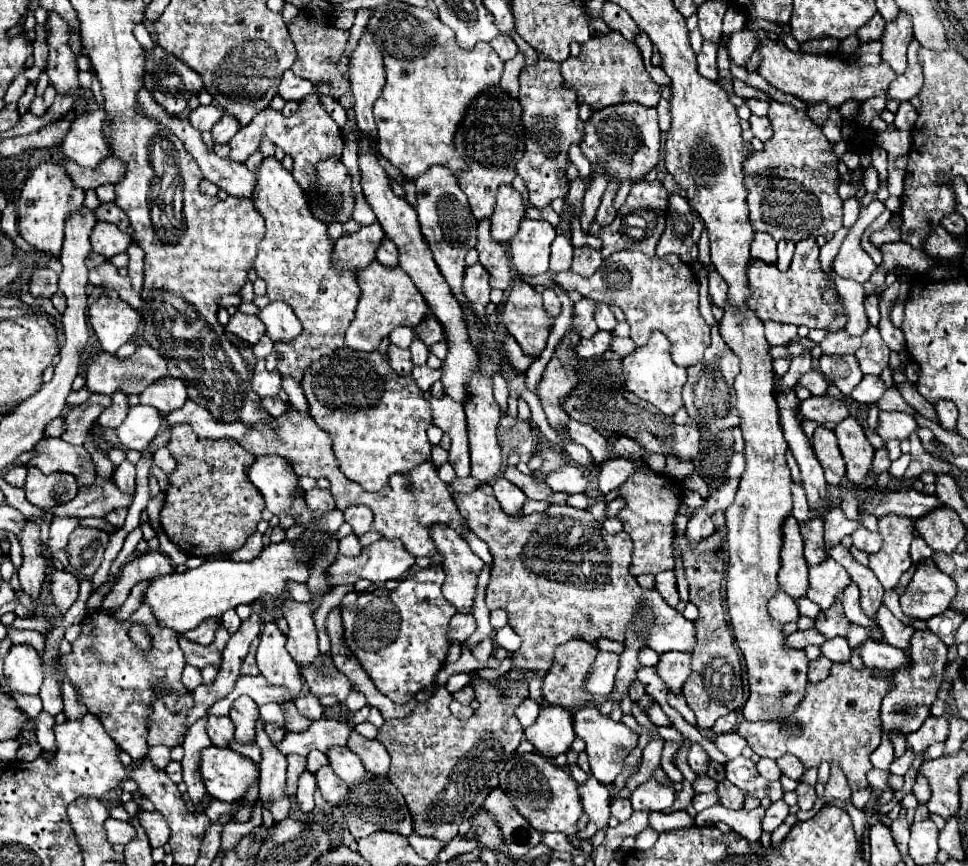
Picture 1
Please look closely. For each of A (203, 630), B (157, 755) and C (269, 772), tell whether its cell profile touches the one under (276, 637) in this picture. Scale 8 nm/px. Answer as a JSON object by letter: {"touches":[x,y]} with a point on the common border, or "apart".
{"A":"apart","B":"apart","C":"apart"}

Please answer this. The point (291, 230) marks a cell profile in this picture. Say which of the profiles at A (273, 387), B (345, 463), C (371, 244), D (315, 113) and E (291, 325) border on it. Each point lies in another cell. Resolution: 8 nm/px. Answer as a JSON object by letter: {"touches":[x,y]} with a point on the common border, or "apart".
{"A":{"touches":[272,370]},"B":{"touches":[318,360]},"C":{"touches":[334,264]},"D":{"touches":[296,180]},"E":{"touches":[295,316]}}

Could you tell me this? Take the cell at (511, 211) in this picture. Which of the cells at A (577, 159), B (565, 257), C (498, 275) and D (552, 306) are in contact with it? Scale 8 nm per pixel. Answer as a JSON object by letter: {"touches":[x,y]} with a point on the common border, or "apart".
{"A":"apart","B":"apart","C":{"touches":[492,236]},"D":"apart"}

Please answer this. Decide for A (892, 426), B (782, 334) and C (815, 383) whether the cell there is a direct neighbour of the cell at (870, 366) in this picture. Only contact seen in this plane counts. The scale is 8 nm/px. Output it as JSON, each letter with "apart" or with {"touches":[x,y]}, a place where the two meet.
{"A":"apart","B":"apart","C":"apart"}

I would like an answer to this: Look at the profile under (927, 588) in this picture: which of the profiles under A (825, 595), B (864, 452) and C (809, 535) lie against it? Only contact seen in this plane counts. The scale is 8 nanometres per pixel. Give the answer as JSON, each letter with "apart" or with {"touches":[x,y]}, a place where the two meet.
{"A":"apart","B":"apart","C":"apart"}

